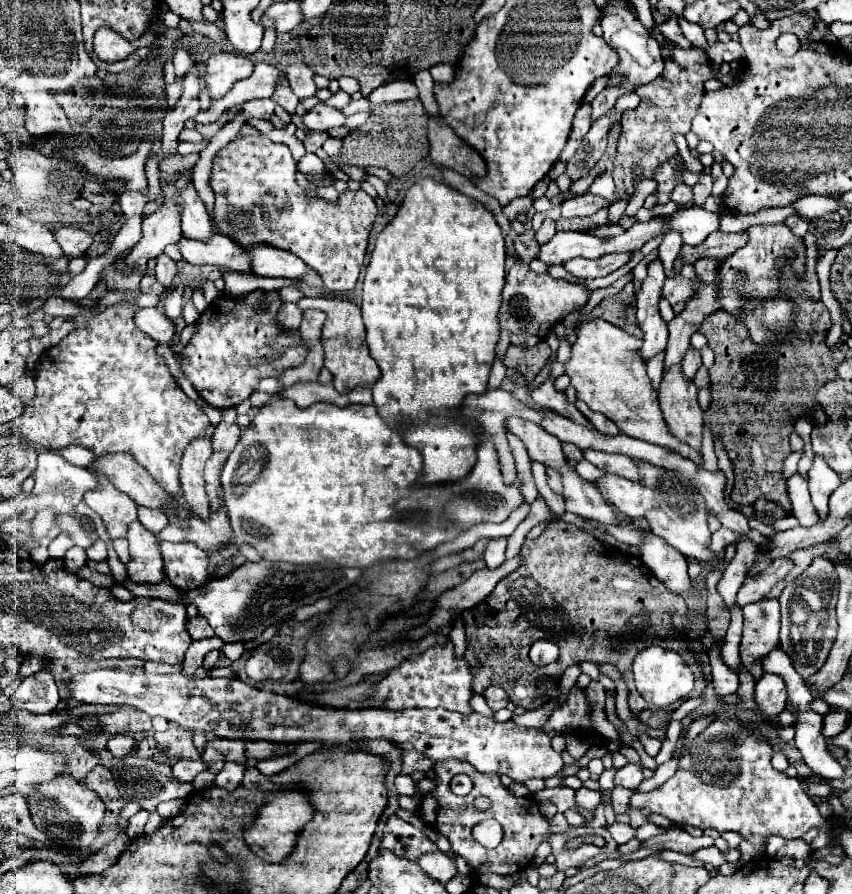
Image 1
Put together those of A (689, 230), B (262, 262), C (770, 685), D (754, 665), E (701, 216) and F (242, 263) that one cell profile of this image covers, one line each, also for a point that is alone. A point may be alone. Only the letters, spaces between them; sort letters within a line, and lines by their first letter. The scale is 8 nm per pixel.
A E
B
C
D
F

